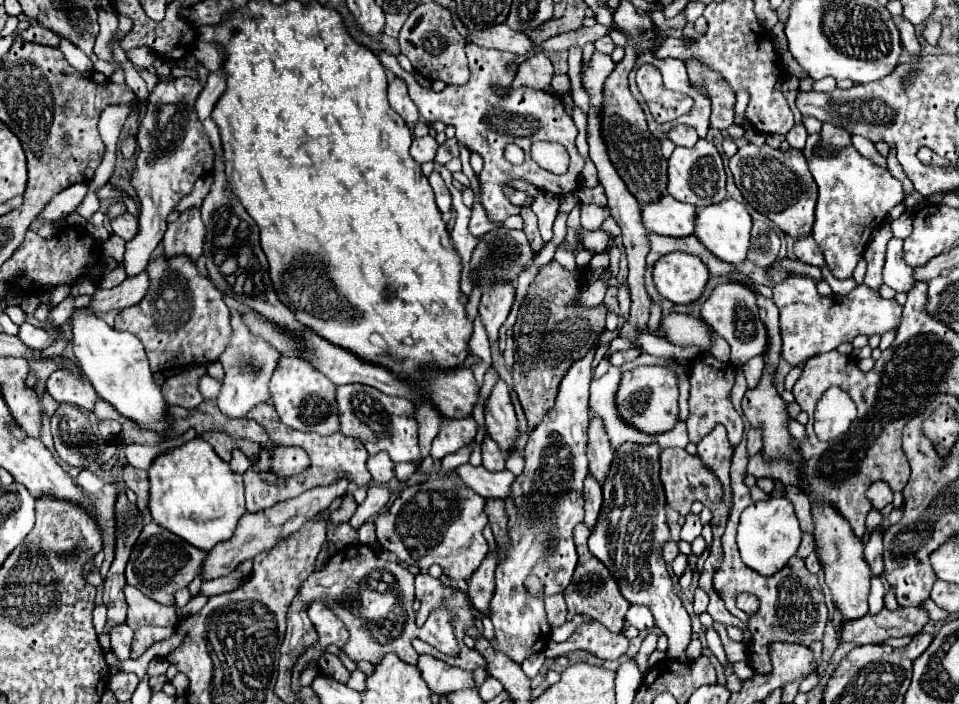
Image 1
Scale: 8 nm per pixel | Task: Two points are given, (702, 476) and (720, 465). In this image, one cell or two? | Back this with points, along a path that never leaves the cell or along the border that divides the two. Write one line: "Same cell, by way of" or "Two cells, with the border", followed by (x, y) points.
Two cells, with the border (697, 455), (704, 462), (704, 465), (712, 469), (720, 480), (723, 502), (730, 511)

